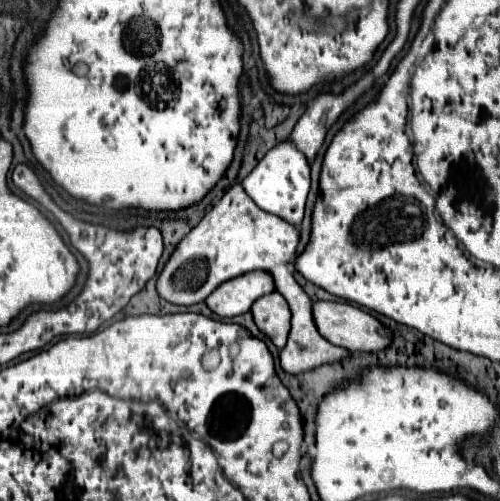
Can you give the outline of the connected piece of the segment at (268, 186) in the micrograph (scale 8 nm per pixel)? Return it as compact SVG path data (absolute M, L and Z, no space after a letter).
M284 141L276 145L266 157L256 165L256 169L242 181L246 193L268 213L274 213L292 225L300 225L304 217L304 205L310 191L310 165L306 157L290 143Z

